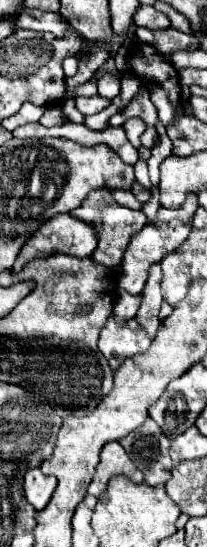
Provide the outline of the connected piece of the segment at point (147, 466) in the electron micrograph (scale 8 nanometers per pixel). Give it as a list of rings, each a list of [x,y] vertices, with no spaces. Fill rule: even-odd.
[[[147,421],[147,427],[139,427],[139,431],[131,431],[125,437],[125,447],[129,459],[137,469],[143,471],[145,483],[151,487],[163,485],[169,481],[169,471],[173,469],[169,457],[169,439],[161,433],[155,421]]]

